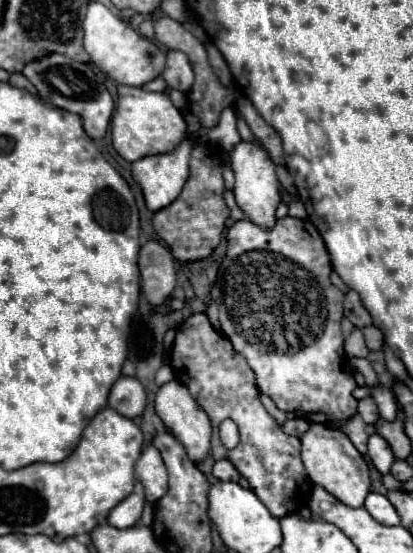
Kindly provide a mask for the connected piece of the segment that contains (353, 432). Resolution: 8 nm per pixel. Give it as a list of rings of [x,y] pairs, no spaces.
[[[355,413],[351,419],[347,419],[347,421],[335,421],[335,423],[331,423],[331,427],[337,427],[337,429],[341,429],[341,431],[345,431],[347,433],[347,437],[351,439],[351,443],[355,445],[355,449],[359,451],[359,453],[367,453],[367,431],[365,431],[365,423],[363,423],[363,419]]]

